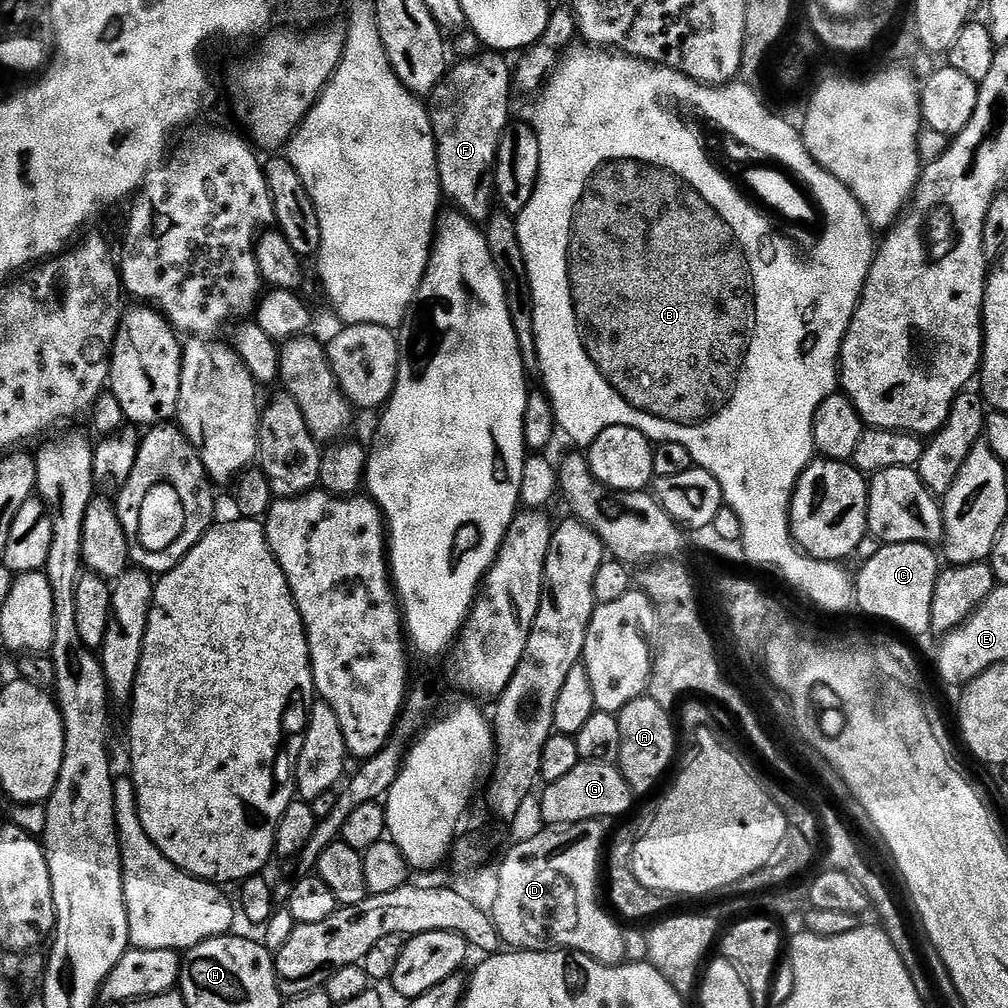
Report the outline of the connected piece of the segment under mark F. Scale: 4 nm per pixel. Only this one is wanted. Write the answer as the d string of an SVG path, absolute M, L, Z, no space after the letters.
M484 54L477 60L464 60L449 67L444 81L432 92L430 115L432 133L436 135L436 161L440 171L440 191L452 199L451 207L473 222L487 221L492 215L496 194L496 155L502 134L510 123L508 103L514 93L514 72L503 55Z

